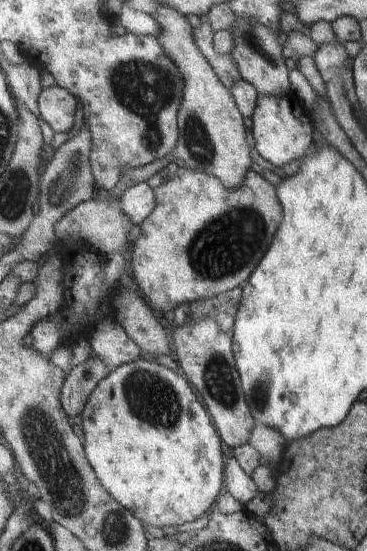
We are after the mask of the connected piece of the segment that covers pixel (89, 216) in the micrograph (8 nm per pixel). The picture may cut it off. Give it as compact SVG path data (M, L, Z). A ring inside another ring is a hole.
M121 197L110 198L106 202L102 200L90 200L82 202L77 208L74 208L70 214L66 214L57 224L57 239L72 244L75 242L85 241L92 244L95 249L100 252L109 254L127 254L131 248L130 241L126 238L126 234L130 228L134 226L132 218L126 216L126 212L122 210Z

